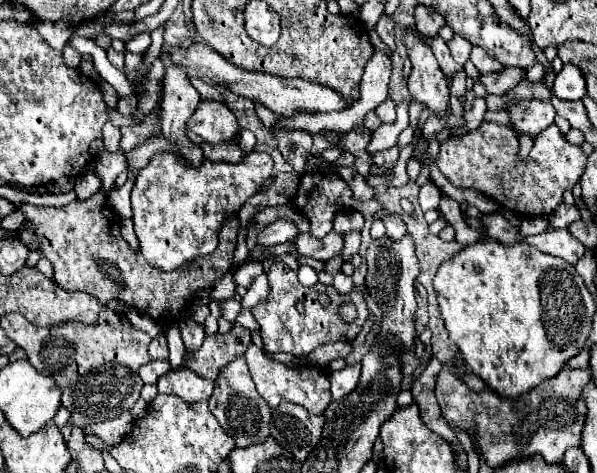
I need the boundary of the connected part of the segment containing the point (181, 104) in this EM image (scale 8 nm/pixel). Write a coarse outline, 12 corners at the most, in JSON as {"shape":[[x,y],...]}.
{"shape":[[166,67],[162,137],[192,167],[206,159],[186,137],[200,95],[182,67]]}

